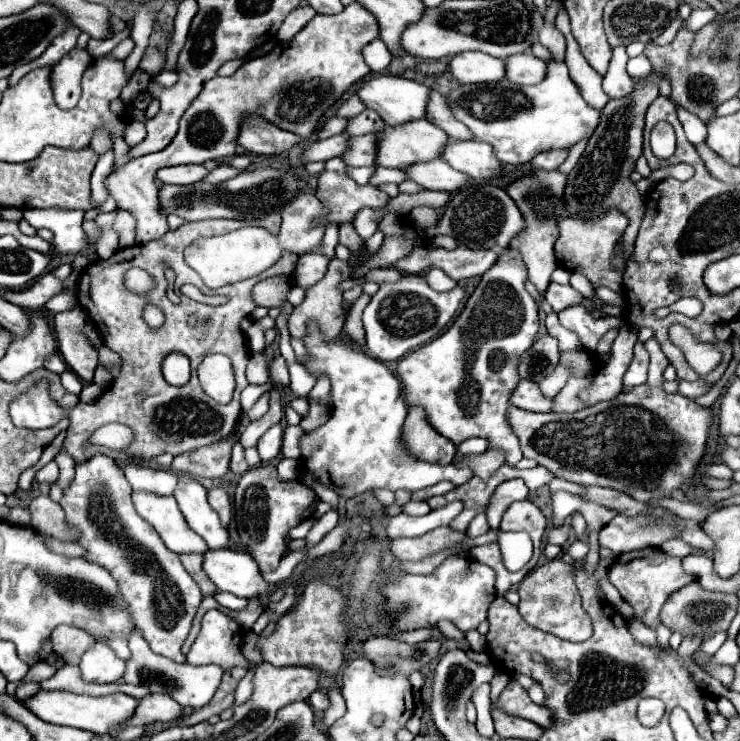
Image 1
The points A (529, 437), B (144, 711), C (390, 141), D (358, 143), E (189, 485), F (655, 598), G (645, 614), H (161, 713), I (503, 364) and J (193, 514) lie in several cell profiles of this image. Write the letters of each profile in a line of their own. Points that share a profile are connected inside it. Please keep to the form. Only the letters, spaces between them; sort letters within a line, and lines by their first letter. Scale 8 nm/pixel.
A
B H
C
D
E J
F G
I

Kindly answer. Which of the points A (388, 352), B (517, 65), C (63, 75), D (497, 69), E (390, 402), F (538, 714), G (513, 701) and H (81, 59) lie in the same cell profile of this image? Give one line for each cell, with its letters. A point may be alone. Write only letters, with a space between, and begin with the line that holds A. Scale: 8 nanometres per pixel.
A
B
C H
D
E
F G

